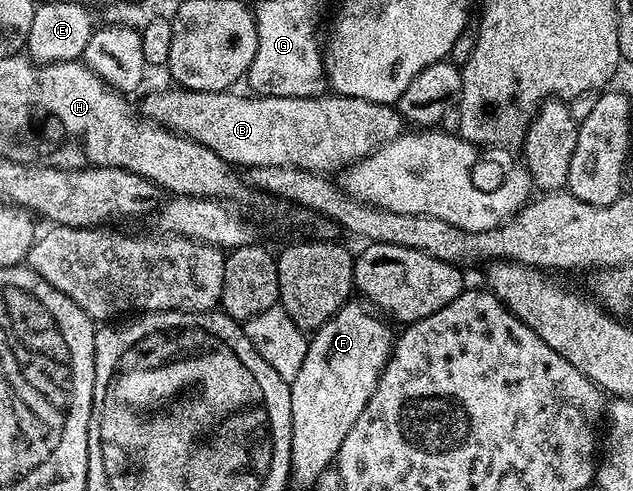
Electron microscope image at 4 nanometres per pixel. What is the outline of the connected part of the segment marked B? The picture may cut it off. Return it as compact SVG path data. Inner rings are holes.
M180 86L172 87L164 92L149 93L143 100L142 115L178 136L188 136L191 140L201 142L201 146L209 146L209 150L213 150L213 154L217 154L224 162L243 170L257 166L293 166L304 168L307 172L335 174L348 164L356 164L361 158L376 152L405 132L405 121L398 107L369 102L365 98L338 94L324 94L313 98L254 94L238 96L235 90L206 92Z

